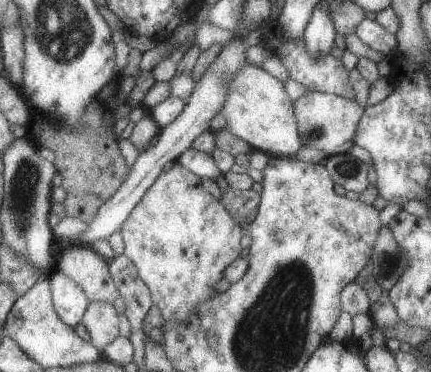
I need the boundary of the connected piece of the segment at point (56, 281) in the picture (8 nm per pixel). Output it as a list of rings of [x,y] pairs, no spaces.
[[[54,269],[48,277],[51,291],[51,301],[57,317],[74,328],[83,317],[89,302],[87,295],[77,283]]]

